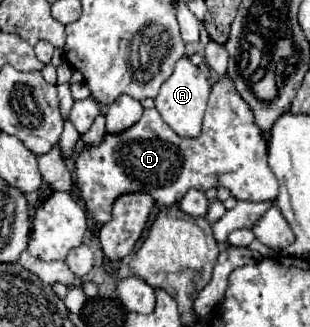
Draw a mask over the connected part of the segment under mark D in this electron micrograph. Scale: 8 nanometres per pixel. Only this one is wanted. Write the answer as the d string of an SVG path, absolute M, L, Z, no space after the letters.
M222 76L210 92L198 138L178 136L158 114L156 108L144 110L142 118L126 132L104 134L98 146L84 146L76 158L76 186L86 208L98 226L112 216L112 206L126 192L150 194L158 206L180 202L190 190L228 188L236 200L264 202L276 200L278 180L266 160L268 144L264 132L254 124L254 112L238 96L230 76Z

